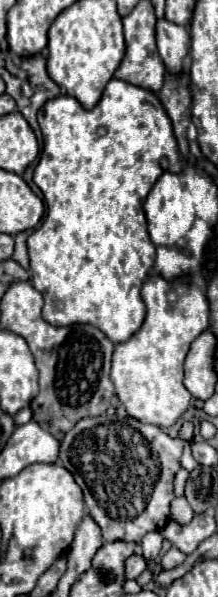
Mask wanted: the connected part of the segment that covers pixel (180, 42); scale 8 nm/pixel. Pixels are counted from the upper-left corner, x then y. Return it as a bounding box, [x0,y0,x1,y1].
[157,21,189,73]

